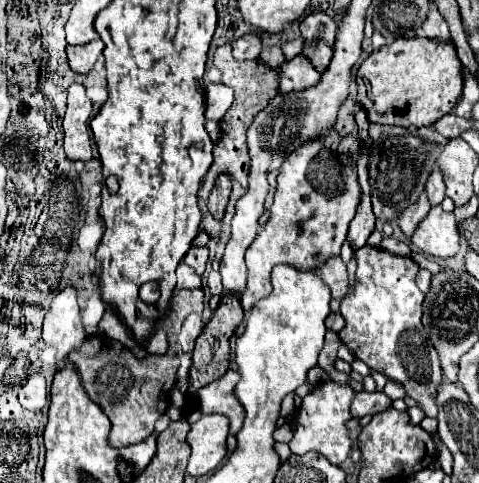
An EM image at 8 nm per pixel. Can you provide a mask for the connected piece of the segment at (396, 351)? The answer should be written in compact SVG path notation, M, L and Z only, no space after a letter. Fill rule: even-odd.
M363 246L355 250L357 274L353 294L341 300L341 314L345 326L339 332L341 342L363 360L371 370L401 382L427 416L437 416L437 388L443 384L439 358L421 324L423 292L415 284L419 264L407 256L395 256L383 248Z

